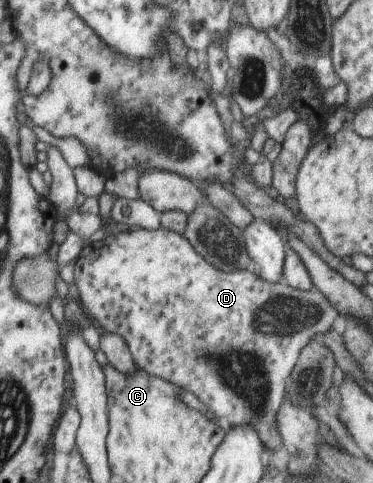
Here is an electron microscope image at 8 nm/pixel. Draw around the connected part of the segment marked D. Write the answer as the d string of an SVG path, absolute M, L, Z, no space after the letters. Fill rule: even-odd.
M162 227L156 230L144 228L137 231L133 229L119 230L99 242L87 244L78 254L74 271L80 304L89 314L95 326L102 327L105 333L114 333L114 335L120 335L126 340L133 360L139 369L144 369L150 375L172 382L180 389L192 391L208 407L211 418L225 426L244 427L244 425L250 425L250 427L254 427L256 433L260 435L260 441L262 441L264 448L268 449L268 441L272 439L270 435L272 435L272 431L277 429L276 413L278 413L280 405L284 405L284 401L289 399L288 381L292 372L295 371L295 365L299 363L300 352L303 351L304 347L308 347L312 341L316 341L316 337L328 337L328 333L342 332L345 315L342 315L332 303L328 303L324 293L320 293L314 286L310 288L310 291L303 292L289 285L269 283L251 269L218 271L192 249L194 247L190 245L184 234Z

